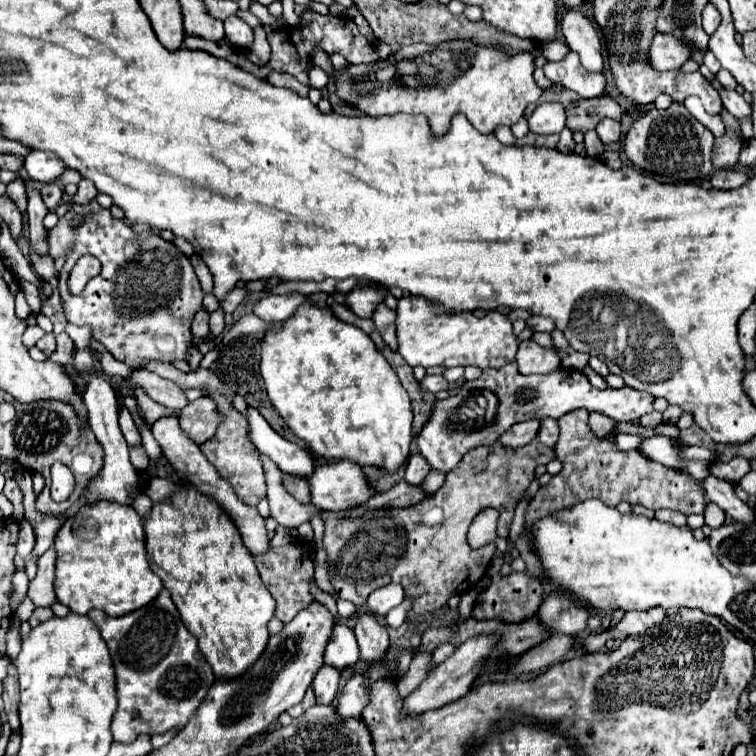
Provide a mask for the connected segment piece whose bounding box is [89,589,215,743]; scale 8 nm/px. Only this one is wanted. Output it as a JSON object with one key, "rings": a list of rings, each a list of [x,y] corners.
{"rings":[[[163,589],[149,605],[145,605],[133,613],[121,615],[121,617],[109,617],[105,611],[99,611],[99,609],[93,609],[89,613],[89,617],[95,621],[103,639],[109,645],[113,665],[115,665],[115,675],[117,675],[119,707],[117,707],[117,713],[115,713],[113,725],[111,725],[113,739],[119,743],[133,743],[137,739],[137,735],[141,735],[141,733],[157,735],[157,733],[165,733],[173,727],[183,727],[193,717],[193,713],[197,711],[201,701],[205,699],[209,685],[213,685],[213,681],[215,681],[215,675],[211,671],[211,665],[205,661],[203,653],[199,651],[197,637],[191,635],[187,631],[187,627],[183,625],[177,607],[171,601],[169,591]]]}

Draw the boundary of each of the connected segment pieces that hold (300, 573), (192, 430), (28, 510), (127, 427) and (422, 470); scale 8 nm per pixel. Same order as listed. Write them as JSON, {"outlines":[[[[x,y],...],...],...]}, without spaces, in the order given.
{"outlines":[[[[297,541],[285,547],[271,547],[265,555],[255,557],[255,565],[259,569],[263,585],[269,589],[269,593],[277,601],[275,617],[281,619],[283,623],[291,621],[297,615],[297,611],[303,609],[303,605],[309,605],[309,601],[313,601],[313,595],[309,593],[309,583],[313,581],[315,565],[313,565],[313,559],[309,557],[307,547],[301,547]]],[[[203,395],[201,399],[189,403],[181,417],[179,417],[181,429],[195,441],[195,443],[205,443],[207,439],[211,439],[217,431],[217,425],[221,423],[219,417],[219,409],[217,409],[217,401]]],[[[17,473],[17,483],[23,489],[23,507],[25,507],[25,519],[29,519],[29,523],[35,529],[37,535],[37,545],[35,545],[35,555],[43,555],[55,539],[57,533],[57,525],[61,525],[65,521],[65,515],[45,515],[39,513],[35,509],[35,493],[33,493],[33,483],[31,483],[31,473]]],[[[127,409],[119,411],[119,425],[121,425],[121,433],[123,433],[129,447],[141,445],[141,435],[139,435],[139,431],[137,431],[133,419],[131,419],[131,413]]],[[[411,449],[411,457],[409,457],[409,465],[405,471],[405,481],[409,485],[421,485],[421,481],[425,479],[425,475],[429,473],[429,463],[425,461],[425,457],[421,457],[421,453],[417,449]]]]}

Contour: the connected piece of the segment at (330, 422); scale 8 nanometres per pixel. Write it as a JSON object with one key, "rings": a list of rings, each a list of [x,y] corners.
{"rings":[[[305,303],[301,305],[301,309],[297,309],[279,329],[273,329],[273,331],[267,331],[263,341],[261,341],[261,377],[265,381],[265,389],[267,389],[267,395],[273,403],[273,407],[279,411],[279,415],[283,417],[283,421],[293,429],[293,433],[301,439],[305,439],[305,443],[311,447],[311,451],[319,457],[325,457],[325,459],[351,459],[351,461],[357,461],[359,465],[375,465],[375,467],[381,467],[385,469],[387,473],[393,473],[397,471],[409,457],[409,445],[413,441],[413,431],[411,431],[411,421],[413,421],[413,413],[411,413],[411,401],[409,401],[409,395],[405,393],[403,385],[399,383],[397,375],[393,373],[393,369],[387,365],[385,357],[375,349],[373,341],[369,335],[365,335],[359,327],[351,325],[351,323],[345,323],[341,319],[335,317],[335,313],[331,313],[329,307],[321,309],[317,307],[315,303]]]}

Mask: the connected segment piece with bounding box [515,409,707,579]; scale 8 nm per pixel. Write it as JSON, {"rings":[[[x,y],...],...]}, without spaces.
{"rings":[[[585,409],[565,413],[565,417],[559,419],[559,427],[561,427],[561,435],[555,445],[555,453],[557,453],[557,459],[563,463],[563,469],[559,475],[551,477],[549,485],[541,487],[537,495],[533,497],[533,501],[529,503],[527,513],[525,513],[525,527],[515,543],[517,551],[521,553],[527,565],[527,571],[533,577],[543,579],[541,561],[533,553],[533,541],[531,541],[533,523],[537,523],[543,517],[555,515],[563,509],[571,509],[573,505],[585,499],[595,497],[611,507],[615,507],[621,501],[627,501],[631,505],[641,503],[653,511],[667,507],[667,509],[677,509],[685,515],[705,511],[707,499],[703,495],[701,485],[695,479],[691,479],[683,471],[675,471],[661,463],[655,463],[639,451],[621,451],[615,447],[615,441],[605,441],[597,437],[589,427],[589,413]]]}

